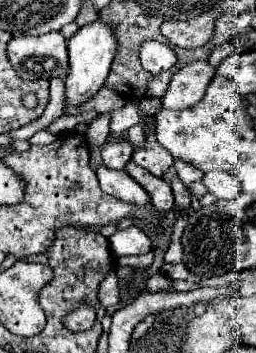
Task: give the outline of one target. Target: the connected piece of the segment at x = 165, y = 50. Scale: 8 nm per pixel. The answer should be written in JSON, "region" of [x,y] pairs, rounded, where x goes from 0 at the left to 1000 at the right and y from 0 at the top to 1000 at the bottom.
{"region":[[[563,119],[547,130],[547,170],[570,198],[656,198],[680,181],[680,147],[648,125]]]}

